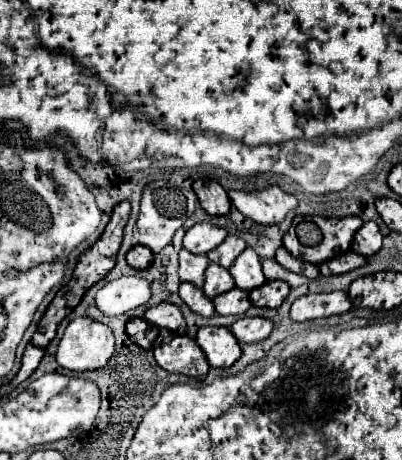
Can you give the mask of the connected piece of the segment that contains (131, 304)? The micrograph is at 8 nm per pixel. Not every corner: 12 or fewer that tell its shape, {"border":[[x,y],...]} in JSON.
{"border":[[124,276],[96,294],[104,316],[120,316],[150,300],[144,278]]}

